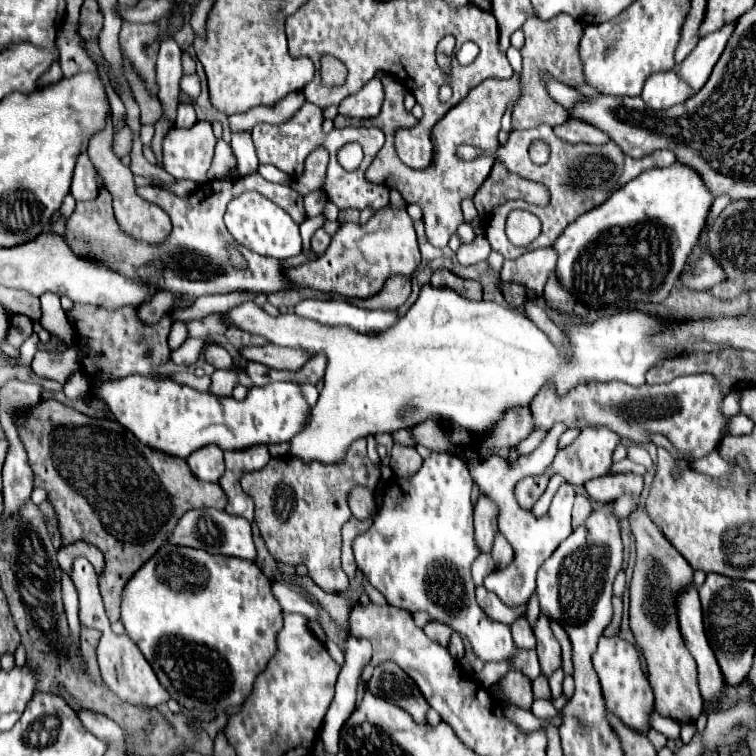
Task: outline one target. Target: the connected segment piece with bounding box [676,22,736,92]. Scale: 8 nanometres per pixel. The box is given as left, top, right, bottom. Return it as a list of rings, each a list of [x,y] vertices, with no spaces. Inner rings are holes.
[[[730,22],[716,32],[702,36],[696,50],[676,68],[680,78],[686,80],[694,92],[698,92],[708,82],[710,72],[716,66],[720,54],[724,52],[724,46],[732,36],[734,28],[736,28],[736,22]]]

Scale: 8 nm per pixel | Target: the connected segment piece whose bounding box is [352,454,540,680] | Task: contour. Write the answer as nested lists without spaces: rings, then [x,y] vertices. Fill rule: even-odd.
[[[432,454],[414,476],[392,477],[372,528],[352,542],[356,564],[388,604],[410,614],[422,610],[450,626],[470,640],[482,662],[502,662],[516,654],[512,668],[534,680],[540,676],[536,650],[516,650],[510,626],[488,618],[476,602],[470,566],[480,556],[480,548],[474,540],[470,490],[468,466],[454,454]]]

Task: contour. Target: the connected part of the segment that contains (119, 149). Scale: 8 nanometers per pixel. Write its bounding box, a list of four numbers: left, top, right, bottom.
[112,126,132,158]

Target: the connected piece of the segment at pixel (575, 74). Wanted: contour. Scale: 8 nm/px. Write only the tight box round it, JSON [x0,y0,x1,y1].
[512,14,586,128]

